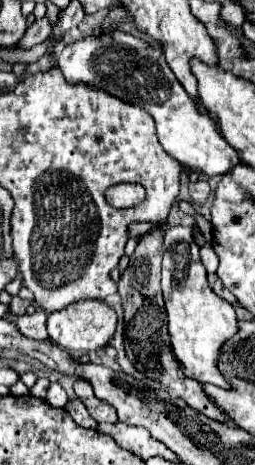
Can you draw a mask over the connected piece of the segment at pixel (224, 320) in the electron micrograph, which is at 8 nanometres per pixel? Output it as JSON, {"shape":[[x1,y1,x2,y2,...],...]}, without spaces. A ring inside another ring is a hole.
{"shape":[[192,226,168,228,164,242,168,252,162,262,162,292,168,314,172,354,186,378,192,378,200,384,230,388,228,380,218,370,218,356,224,342,238,332,234,306,210,290,206,282,206,268,200,262,200,248,192,238]]}

